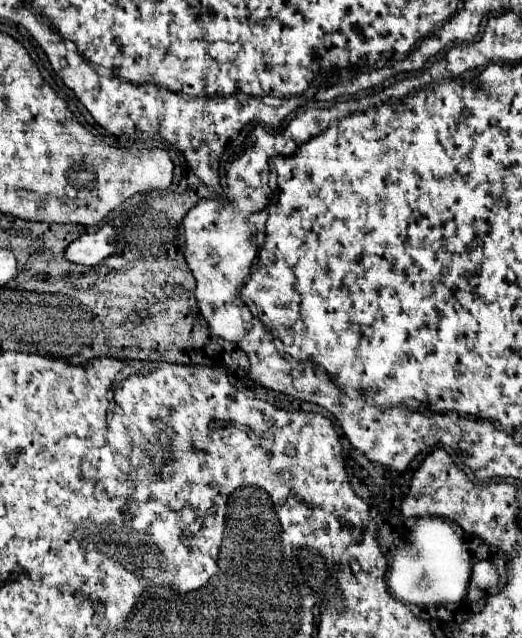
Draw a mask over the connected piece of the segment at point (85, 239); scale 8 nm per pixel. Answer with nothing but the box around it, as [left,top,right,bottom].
[65,223,115,265]

